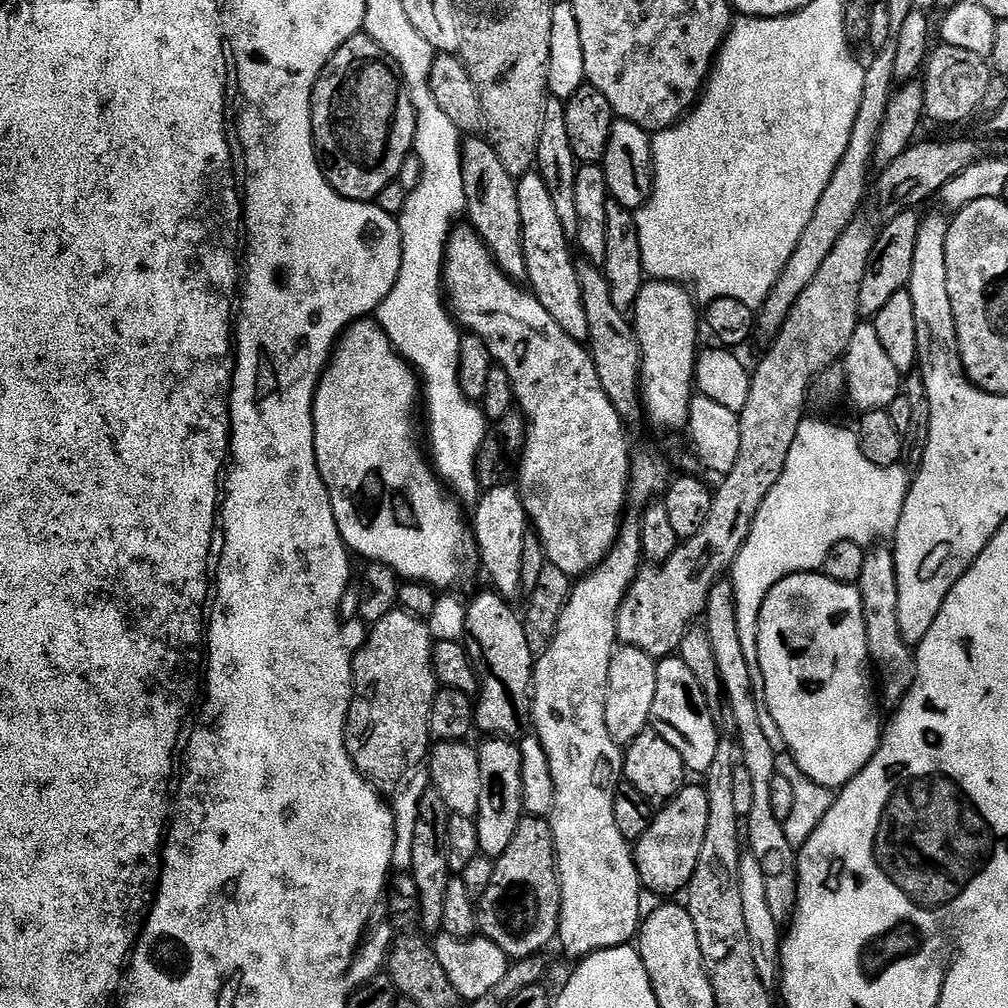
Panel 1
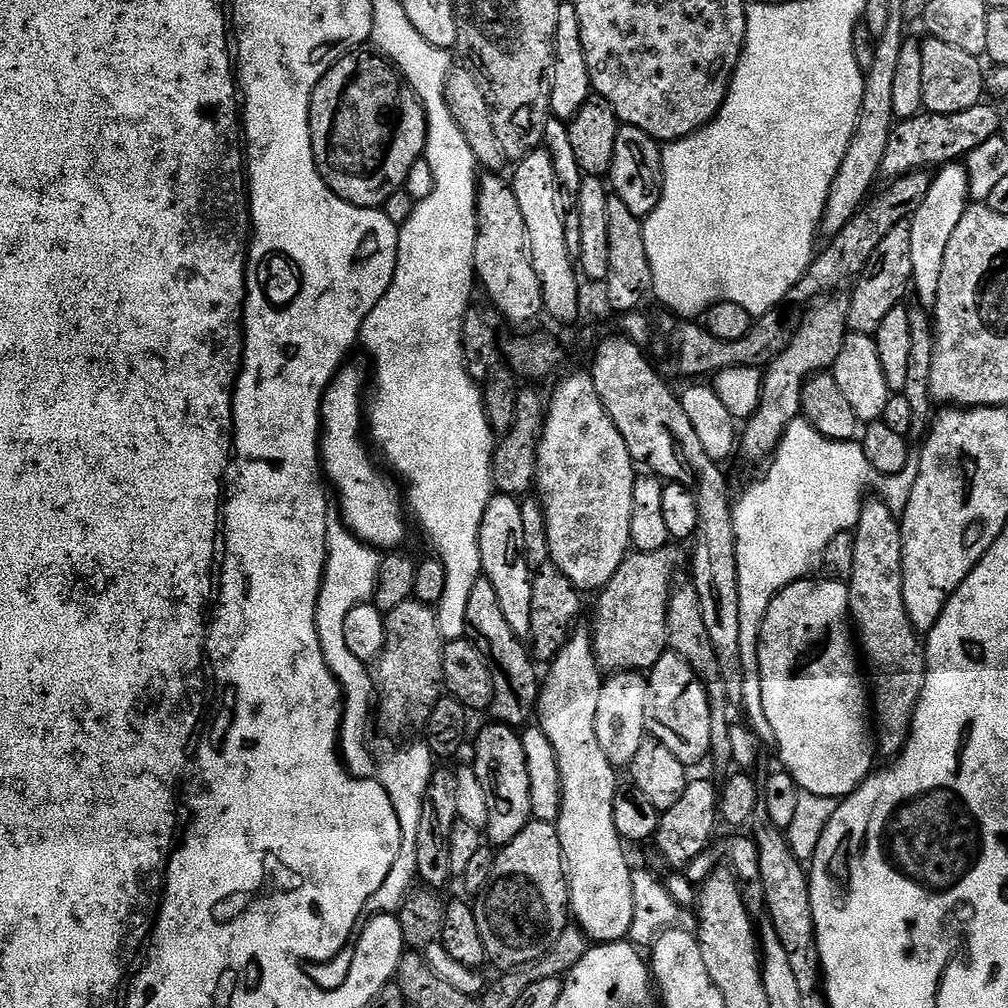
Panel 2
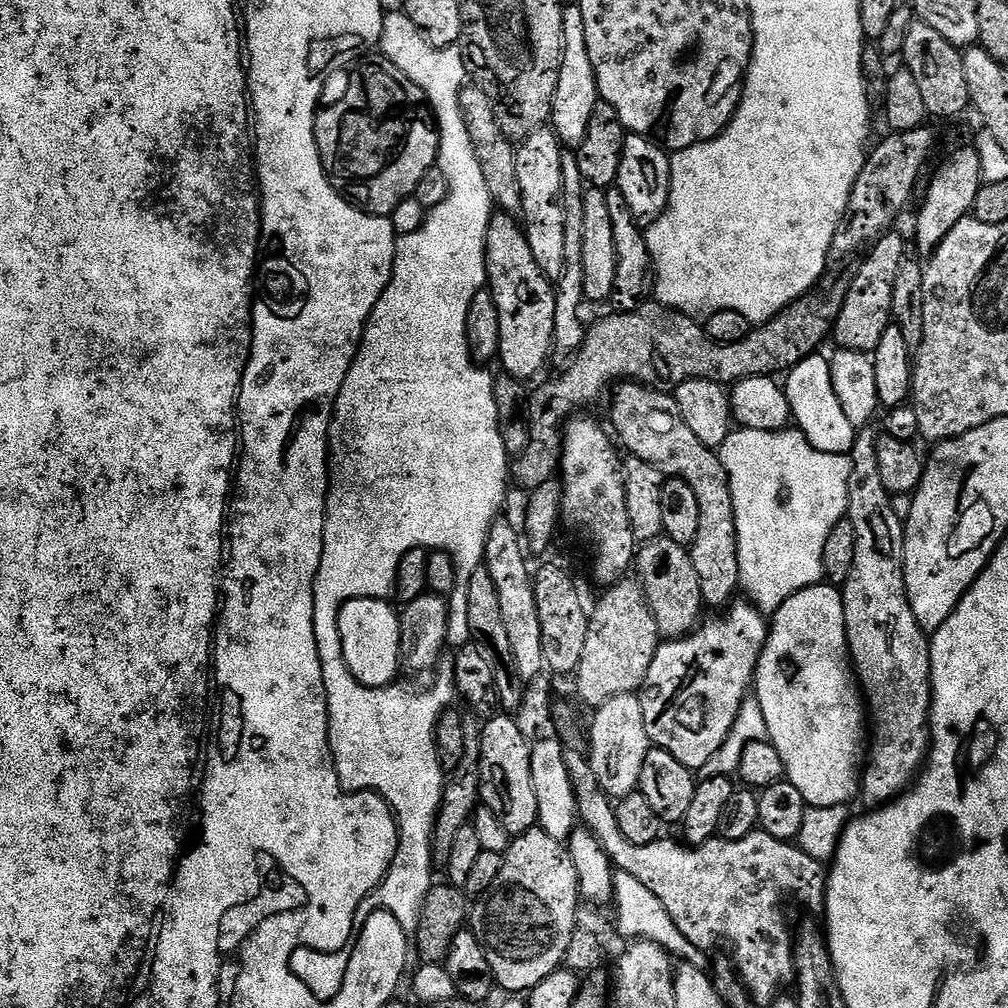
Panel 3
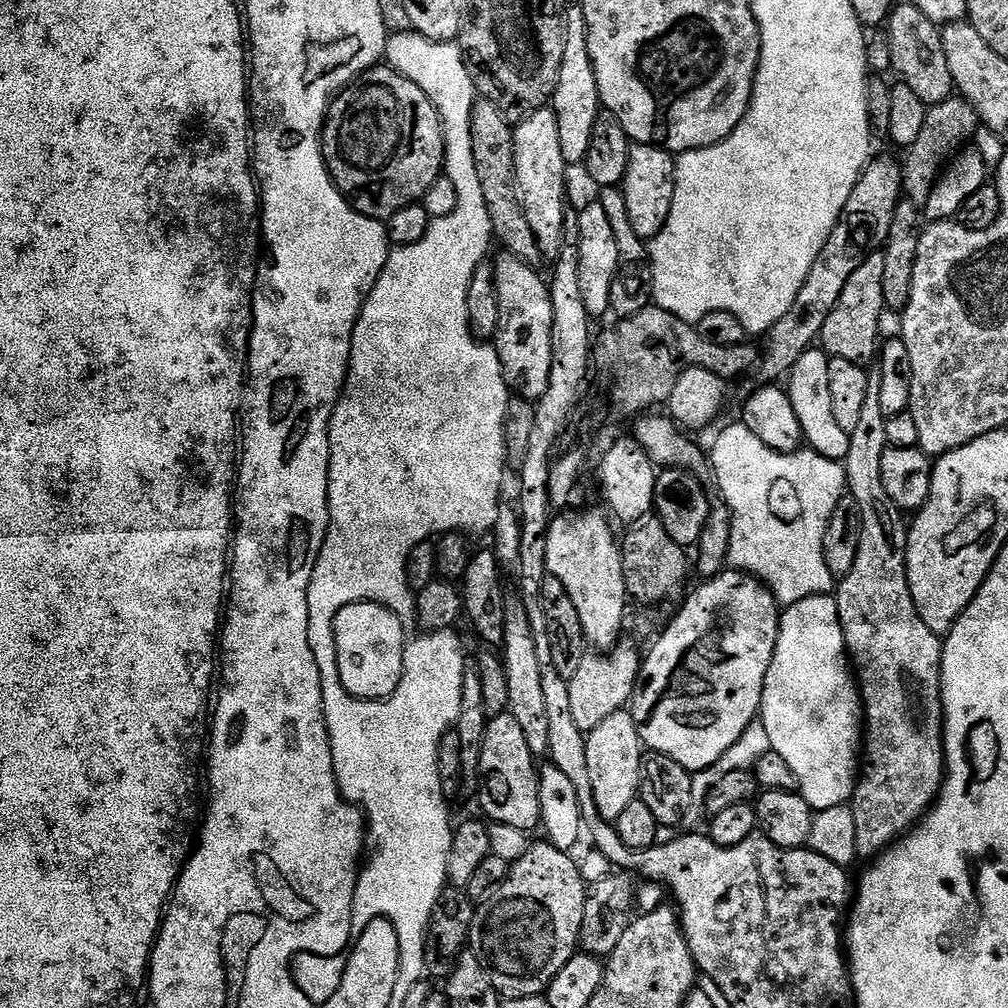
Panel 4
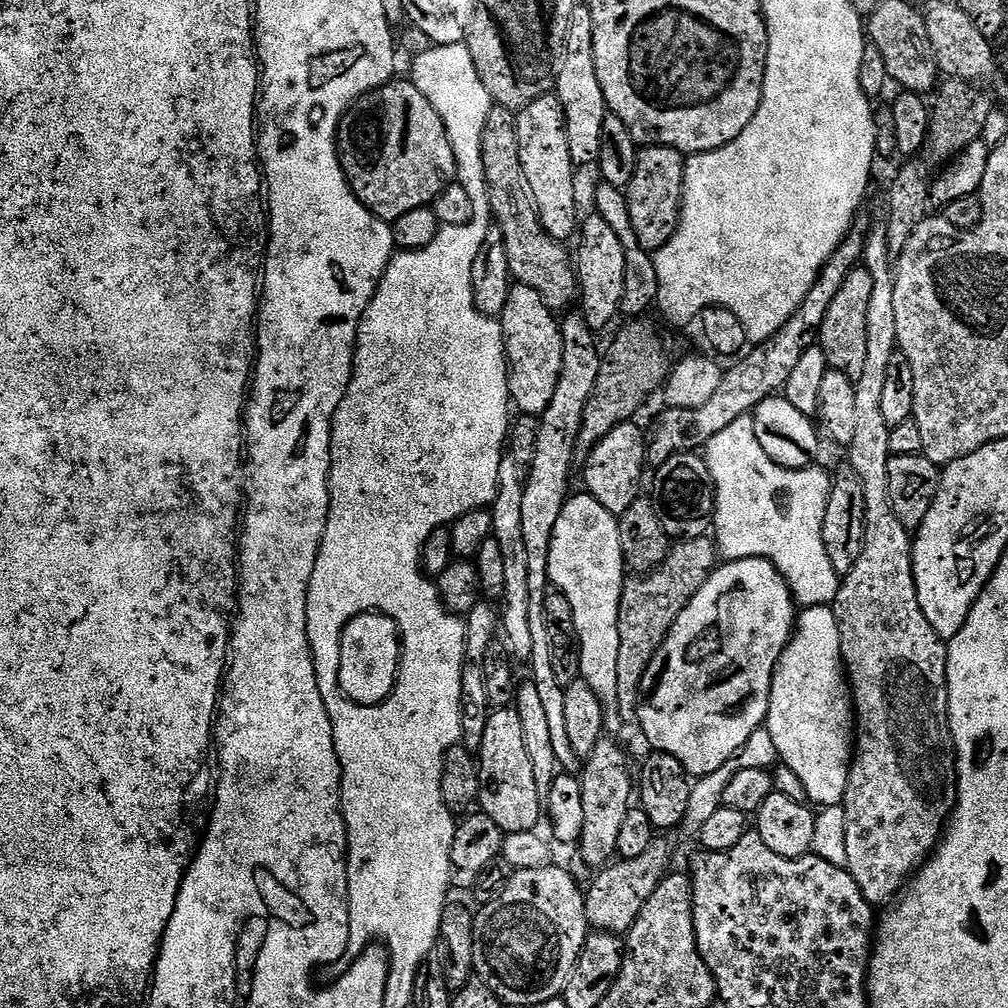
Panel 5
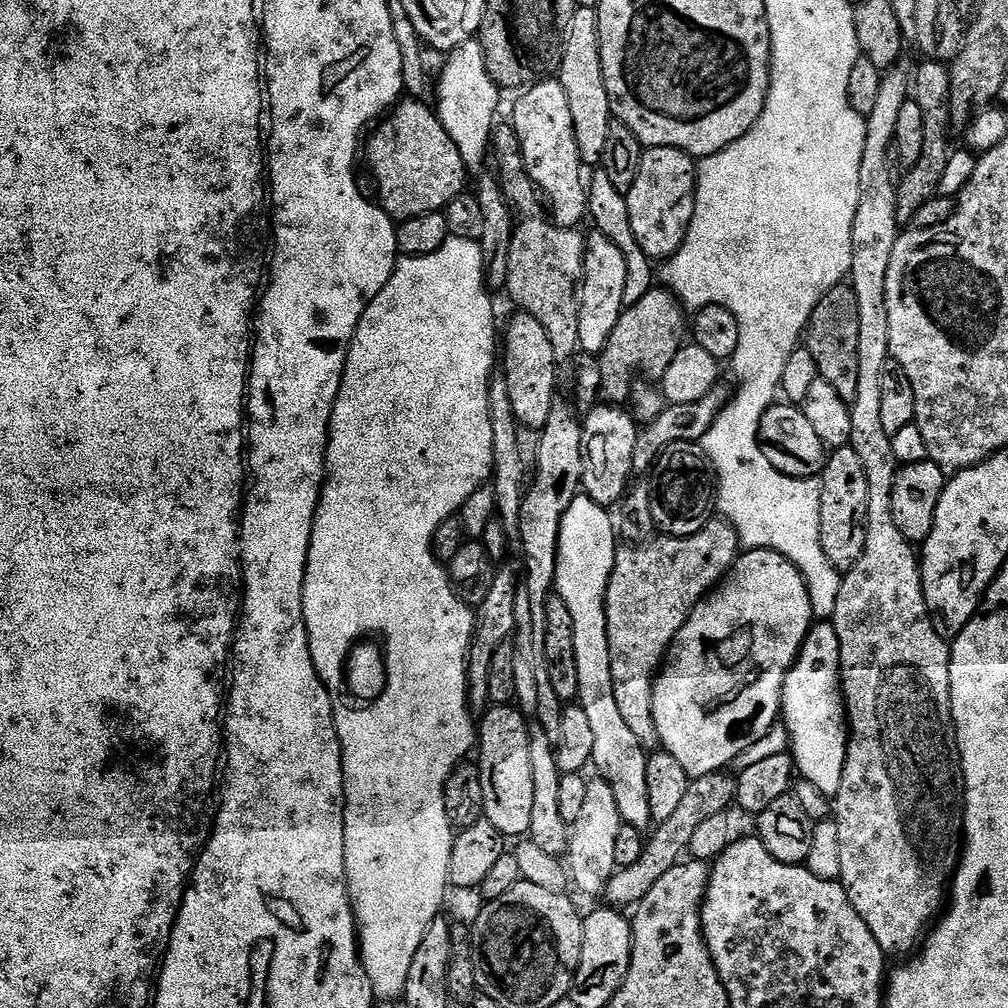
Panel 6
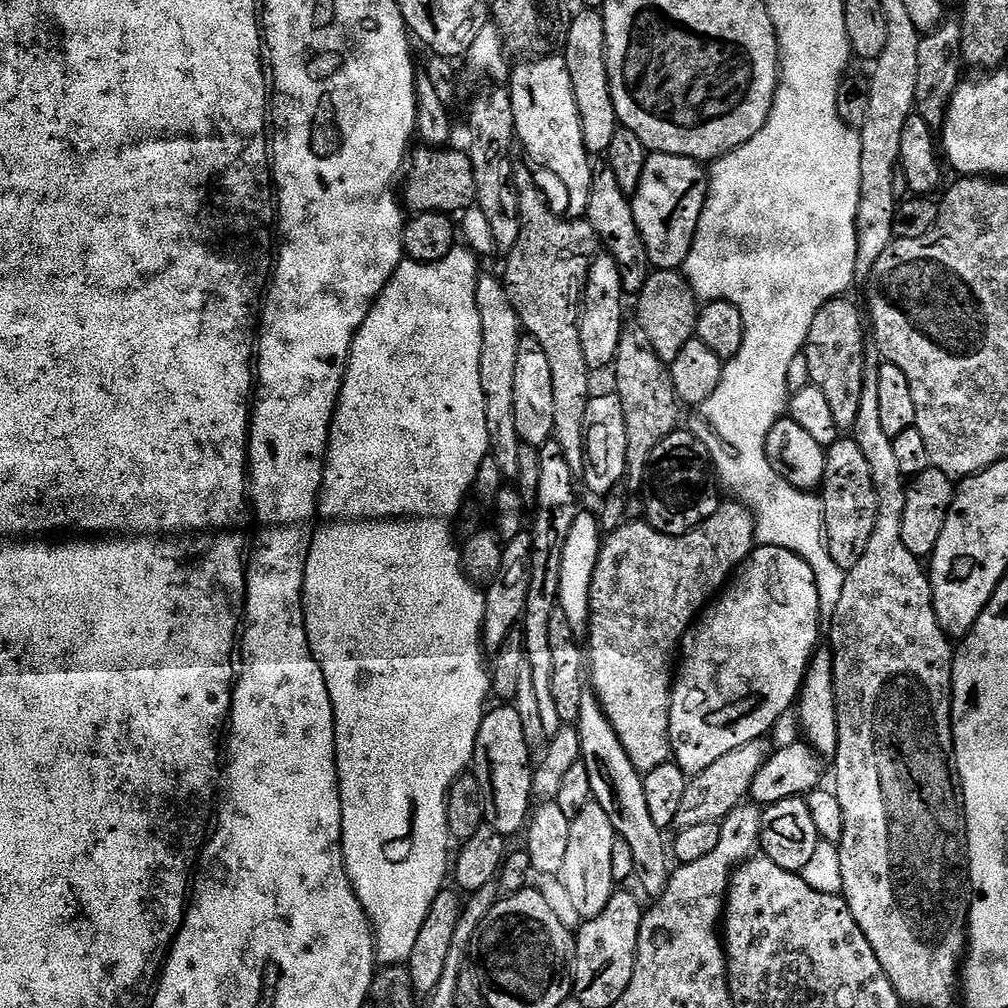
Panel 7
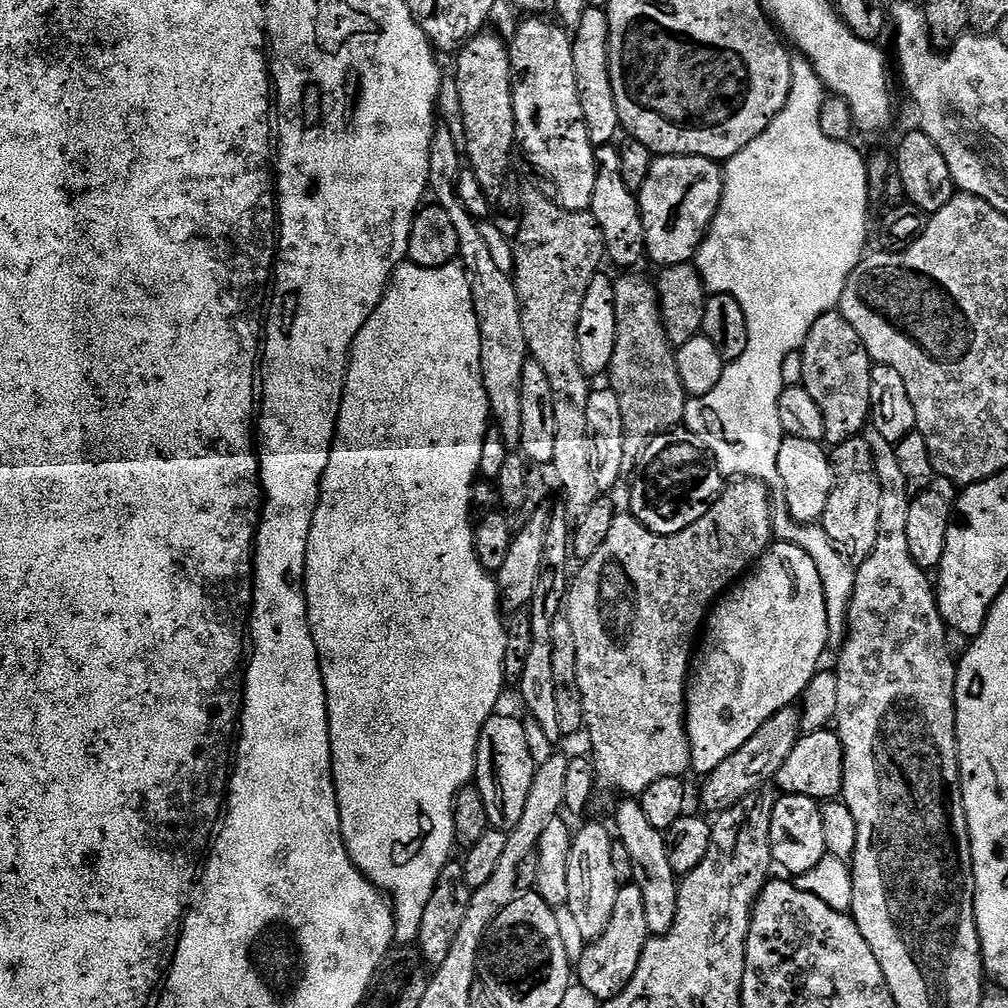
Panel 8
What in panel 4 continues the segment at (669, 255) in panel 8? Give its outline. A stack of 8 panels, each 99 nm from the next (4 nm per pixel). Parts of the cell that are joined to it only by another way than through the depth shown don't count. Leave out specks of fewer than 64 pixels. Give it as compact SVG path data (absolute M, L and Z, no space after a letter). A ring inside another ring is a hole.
M633 144L622 191L626 198L626 214L630 214L630 226L634 226L634 234L638 234L638 238L651 242L662 226L666 226L666 218L670 218L670 206L674 202L675 185L676 156L673 153L654 144Z

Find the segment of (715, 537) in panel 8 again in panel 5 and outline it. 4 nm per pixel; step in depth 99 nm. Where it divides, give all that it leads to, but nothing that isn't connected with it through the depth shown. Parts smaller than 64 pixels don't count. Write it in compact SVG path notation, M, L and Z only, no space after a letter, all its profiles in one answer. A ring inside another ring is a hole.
M702 535L693 540L681 539L673 543L668 549L667 558L659 566L651 572L625 579L618 614L618 706L620 719L625 725L636 724L640 683L646 674L646 666L650 666L678 614L686 610L686 602L690 602L690 598L702 590L706 578L710 578L717 567L717 545L707 535Z

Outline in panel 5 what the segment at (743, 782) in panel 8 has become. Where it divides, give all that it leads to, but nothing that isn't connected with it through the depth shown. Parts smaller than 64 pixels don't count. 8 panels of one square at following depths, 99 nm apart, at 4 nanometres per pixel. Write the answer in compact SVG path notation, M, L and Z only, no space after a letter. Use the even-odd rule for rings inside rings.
M660 838L653 839L652 845L638 858L620 860L601 867L595 873L592 885L584 892L584 905L589 925L598 932L626 934L634 926L642 906L654 894L657 886L669 875L668 863L672 860L672 852L668 844Z

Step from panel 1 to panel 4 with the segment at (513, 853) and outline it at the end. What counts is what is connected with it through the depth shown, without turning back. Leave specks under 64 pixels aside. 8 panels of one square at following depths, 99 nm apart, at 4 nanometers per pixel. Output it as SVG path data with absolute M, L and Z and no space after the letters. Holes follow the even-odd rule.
M547 842L529 843L526 854L522 854L522 858L511 861L508 877L501 884L489 892L486 899L477 907L474 914L474 922L470 926L470 934L468 942L471 951L475 952L476 957L484 963L484 969L492 976L492 988L500 992L504 1000L526 999L528 996L537 996L547 993L550 982L558 974L558 970L562 970L562 966L566 966L566 962L570 962L570 958L576 955L578 945L580 943L580 927L582 926L582 914L584 913L584 897L586 895L586 880L580 877L580 868L572 861L573 857L567 852L558 850L554 845Z

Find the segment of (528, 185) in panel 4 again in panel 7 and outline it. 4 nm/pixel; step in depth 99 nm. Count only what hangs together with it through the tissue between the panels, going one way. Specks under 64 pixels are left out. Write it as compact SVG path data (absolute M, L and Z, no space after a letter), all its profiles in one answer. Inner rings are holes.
M563 55L525 59L517 68L511 69L511 80L510 95L519 147L521 144L528 151L529 158L533 160L531 163L537 169L545 168L564 187L568 195L567 215L587 217L594 164L588 161L591 160L590 153L584 149L578 102L574 98L574 86Z

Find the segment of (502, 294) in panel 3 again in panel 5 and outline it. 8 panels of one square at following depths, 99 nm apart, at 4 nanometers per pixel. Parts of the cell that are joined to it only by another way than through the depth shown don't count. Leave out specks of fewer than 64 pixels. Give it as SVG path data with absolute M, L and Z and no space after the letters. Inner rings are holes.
M513 283L506 310L499 316L504 327L504 353L508 355L508 394L517 413L541 417L554 398L562 374L562 334L557 313L546 306L538 290Z

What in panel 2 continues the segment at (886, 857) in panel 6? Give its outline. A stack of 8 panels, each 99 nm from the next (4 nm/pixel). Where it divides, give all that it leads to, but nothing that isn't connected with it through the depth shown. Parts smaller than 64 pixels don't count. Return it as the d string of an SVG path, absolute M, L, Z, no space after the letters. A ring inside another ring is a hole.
M865 499L860 520L854 529L854 570L848 586L848 610L855 635L858 637L858 648L866 661L871 683L874 685L874 740L878 752L887 758L895 758L908 745L908 735L912 730L912 719L918 706L918 698L924 689L928 661L926 648L922 643L921 633L910 622L906 614L904 601L904 567L902 566L902 534L897 513L892 512L883 499Z

